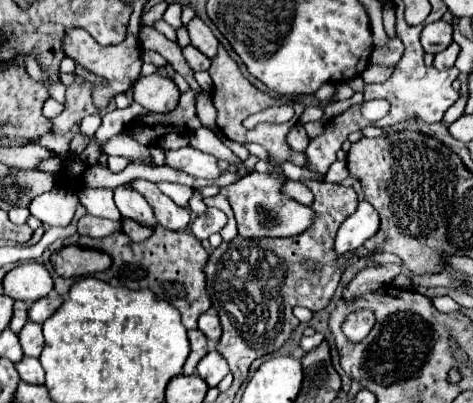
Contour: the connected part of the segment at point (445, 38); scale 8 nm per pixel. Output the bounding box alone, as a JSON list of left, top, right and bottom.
[420,20,452,54]

